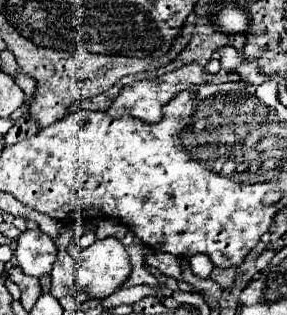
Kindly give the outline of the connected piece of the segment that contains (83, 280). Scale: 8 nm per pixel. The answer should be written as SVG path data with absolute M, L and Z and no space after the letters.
M115 238L95 240L93 246L85 248L77 260L77 288L87 292L89 298L107 298L117 292L131 276L131 262L125 246Z

